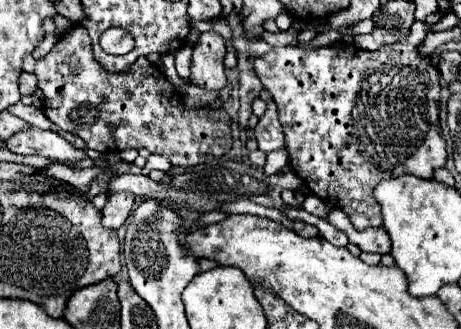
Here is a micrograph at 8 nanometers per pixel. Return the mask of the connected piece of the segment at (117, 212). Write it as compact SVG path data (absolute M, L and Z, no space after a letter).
M129 192L109 194L107 204L101 210L103 212L103 226L111 228L111 230L119 230L125 224L125 220L129 218L129 214L131 214L133 200L135 200L135 196L129 194Z

